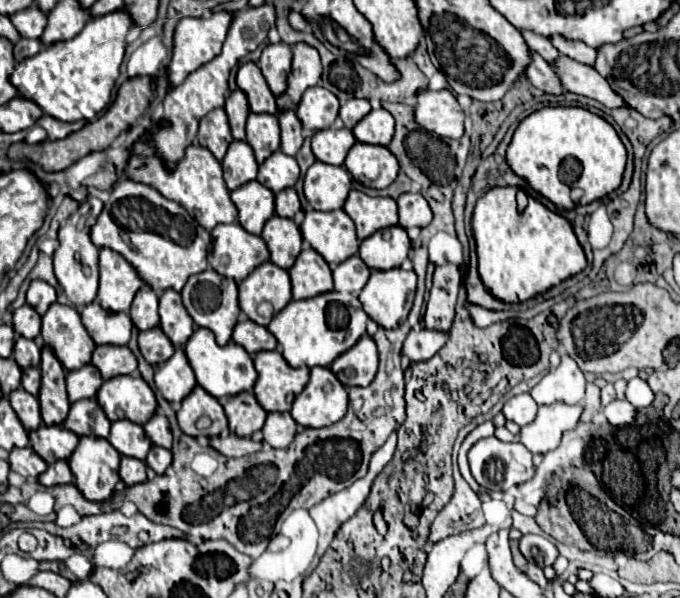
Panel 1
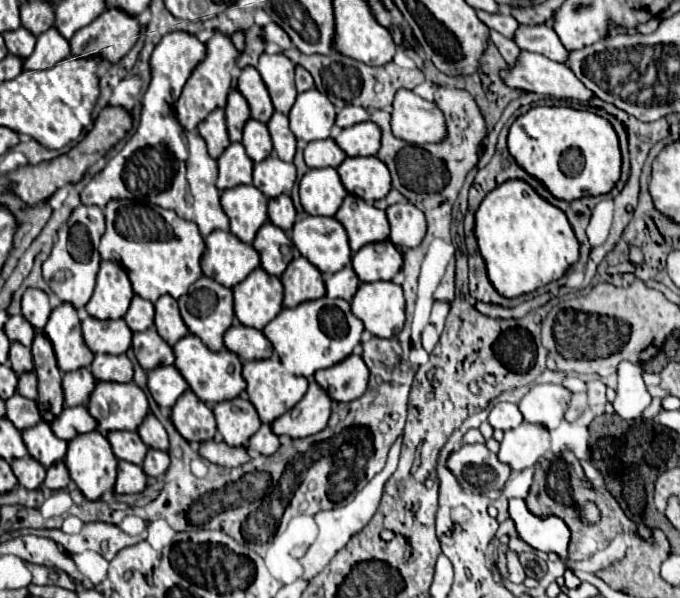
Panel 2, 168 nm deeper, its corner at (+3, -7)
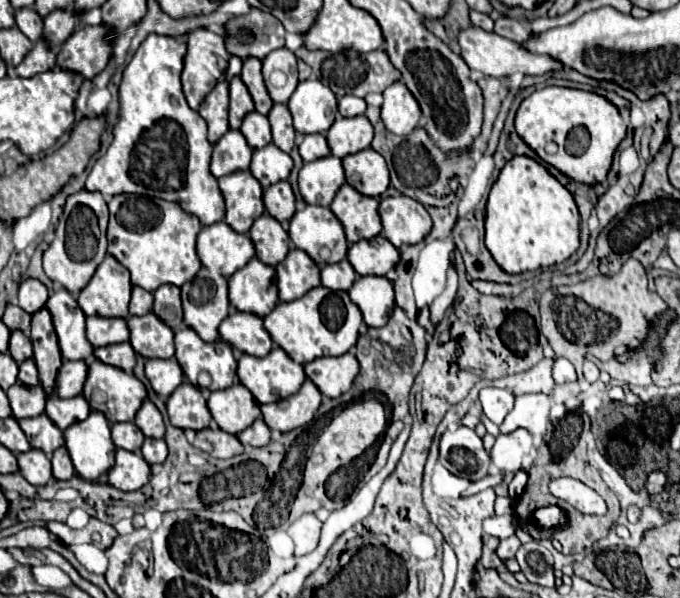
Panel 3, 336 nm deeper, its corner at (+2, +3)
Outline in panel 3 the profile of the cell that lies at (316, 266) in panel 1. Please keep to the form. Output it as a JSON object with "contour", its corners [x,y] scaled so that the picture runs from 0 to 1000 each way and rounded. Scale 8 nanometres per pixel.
{"contour":[[[428,415],[419,435],[404,445],[404,455],[407,455],[410,505],[437,502],[449,488],[472,475],[466,441],[460,441],[460,435],[440,415]]]}

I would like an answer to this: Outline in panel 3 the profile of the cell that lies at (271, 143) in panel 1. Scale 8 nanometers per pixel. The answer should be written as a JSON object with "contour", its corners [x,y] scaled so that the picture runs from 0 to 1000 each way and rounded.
{"contour":[[[366,187],[366,194],[360,194],[360,201],[357,201],[354,224],[360,227],[360,234],[369,247],[387,247],[390,241],[396,241],[399,211],[396,211],[393,194],[387,194],[381,187]]]}

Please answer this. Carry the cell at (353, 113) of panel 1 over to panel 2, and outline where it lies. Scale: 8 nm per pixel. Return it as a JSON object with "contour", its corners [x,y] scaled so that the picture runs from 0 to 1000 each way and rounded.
{"contour":[[[512,174],[512,177],[506,177],[506,181],[500,184],[500,191],[494,194],[494,211],[512,214],[512,211],[521,211],[521,207],[526,207],[526,204],[538,204],[541,197],[544,197],[544,191],[541,191],[535,181]]]}

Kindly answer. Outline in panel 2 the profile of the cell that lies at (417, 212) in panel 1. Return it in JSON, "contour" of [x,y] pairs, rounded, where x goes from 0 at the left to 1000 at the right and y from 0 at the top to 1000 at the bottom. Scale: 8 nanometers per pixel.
{"contour":[[[603,338],[579,341],[568,351],[571,371],[574,371],[574,401],[591,415],[609,415],[621,405],[626,391],[626,365],[618,348],[612,348]]]}

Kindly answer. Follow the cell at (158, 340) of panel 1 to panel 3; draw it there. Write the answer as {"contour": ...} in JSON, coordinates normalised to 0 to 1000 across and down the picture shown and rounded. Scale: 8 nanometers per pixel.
{"contour":[[[225,522],[213,528],[190,528],[187,545],[193,555],[193,579],[213,599],[251,599],[257,592],[254,552]]]}

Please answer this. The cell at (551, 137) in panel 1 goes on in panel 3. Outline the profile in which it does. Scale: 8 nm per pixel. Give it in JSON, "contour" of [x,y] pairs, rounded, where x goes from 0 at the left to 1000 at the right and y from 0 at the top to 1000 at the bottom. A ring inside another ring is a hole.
{"contour":[[[801,144],[775,161],[760,184],[757,214],[796,268],[857,308],[878,308],[893,298],[901,258],[922,217],[907,177],[901,177],[890,161],[825,144]],[[804,237],[819,237],[822,251],[816,258],[804,258]]]}

